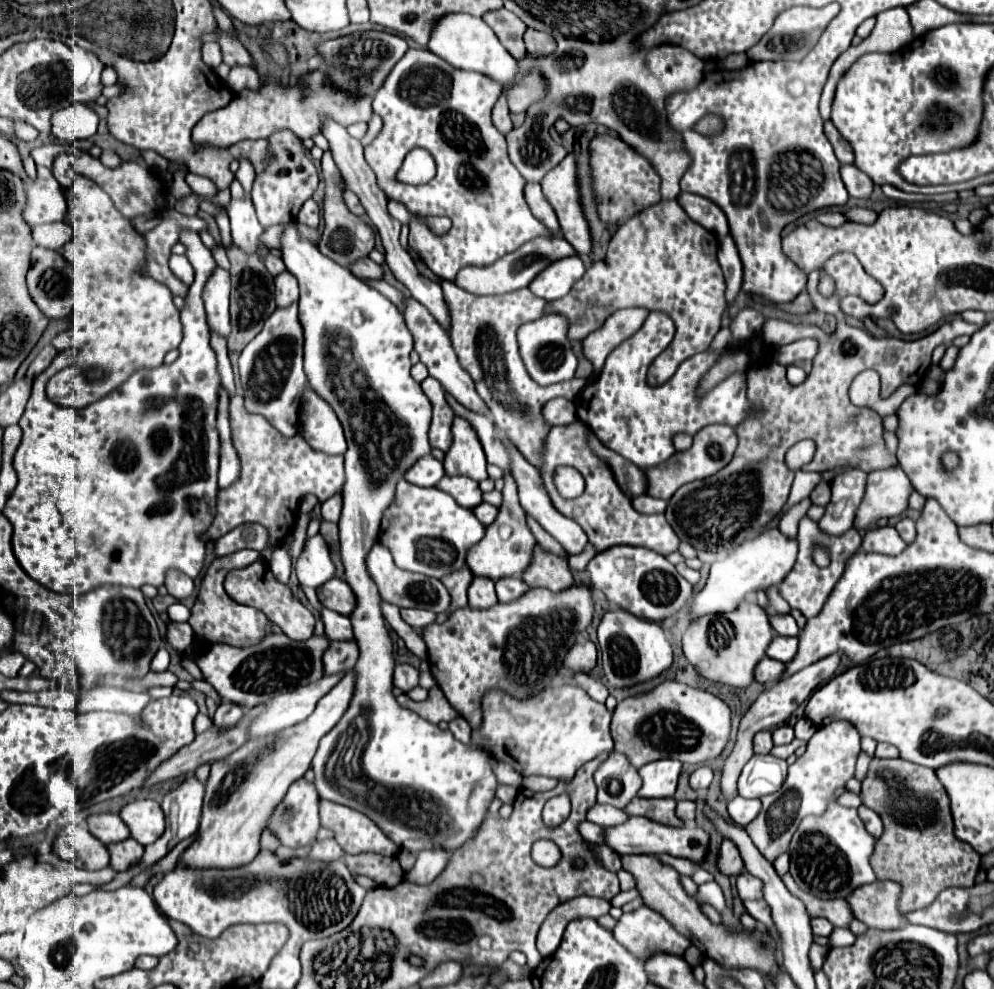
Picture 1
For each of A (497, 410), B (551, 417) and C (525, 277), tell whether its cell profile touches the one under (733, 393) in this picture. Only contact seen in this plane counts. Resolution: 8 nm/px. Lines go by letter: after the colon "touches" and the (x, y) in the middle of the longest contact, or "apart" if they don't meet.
A: touches (581, 390)
B: touches (575, 410)
C: apart

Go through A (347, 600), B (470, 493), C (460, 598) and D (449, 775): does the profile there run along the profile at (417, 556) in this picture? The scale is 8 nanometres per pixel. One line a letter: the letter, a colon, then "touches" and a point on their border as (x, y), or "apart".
A: apart
B: touches (453, 498)
C: touches (452, 571)
D: touches (385, 508)

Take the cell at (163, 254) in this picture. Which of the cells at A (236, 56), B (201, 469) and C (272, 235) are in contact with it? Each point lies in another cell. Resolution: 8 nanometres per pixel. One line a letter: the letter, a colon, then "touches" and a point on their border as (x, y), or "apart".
A: apart
B: touches (187, 229)
C: apart

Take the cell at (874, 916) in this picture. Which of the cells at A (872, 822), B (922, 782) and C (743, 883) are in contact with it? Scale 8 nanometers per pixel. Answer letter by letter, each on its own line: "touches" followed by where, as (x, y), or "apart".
A: apart
B: touches (899, 892)
C: apart

